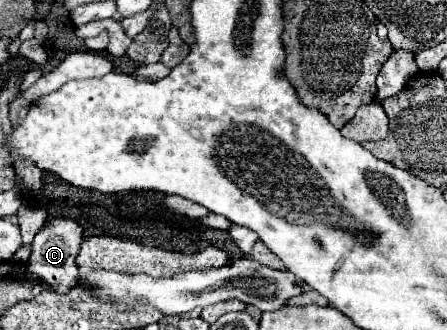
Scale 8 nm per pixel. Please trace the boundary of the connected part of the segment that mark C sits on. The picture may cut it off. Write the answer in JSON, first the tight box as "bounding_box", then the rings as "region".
{"bounding_box":[27,218,83,292],"region":[[[53,218],[47,226],[43,226],[35,240],[33,240],[33,252],[27,262],[27,268],[37,274],[43,282],[53,286],[57,292],[67,292],[77,284],[77,264],[75,256],[79,254],[79,244],[83,242],[83,230],[77,222],[65,220],[65,218]]]}

